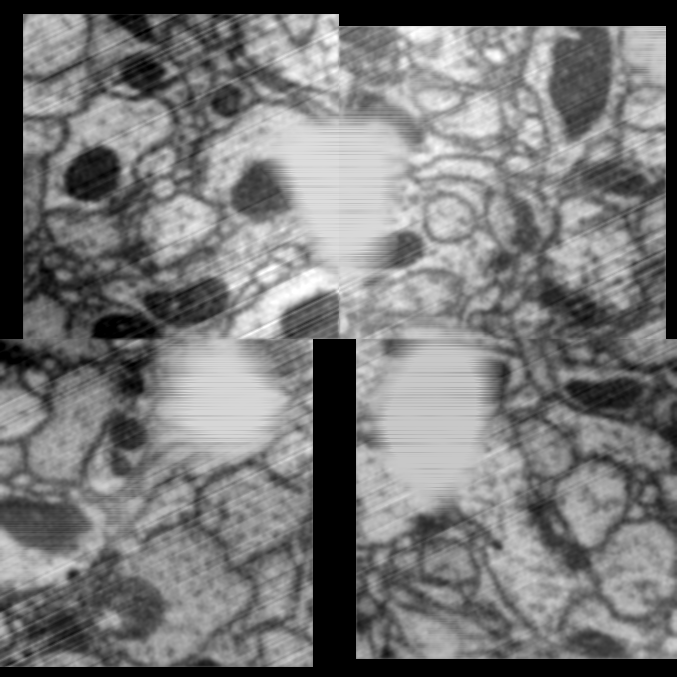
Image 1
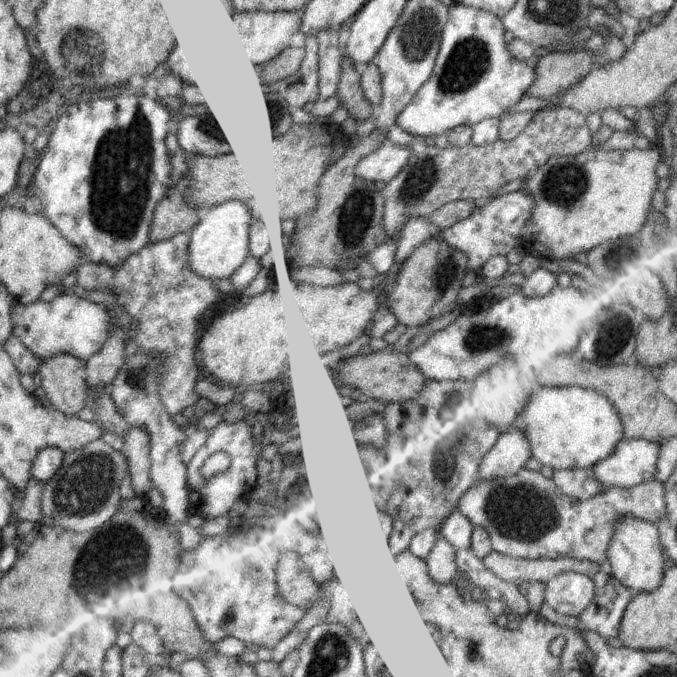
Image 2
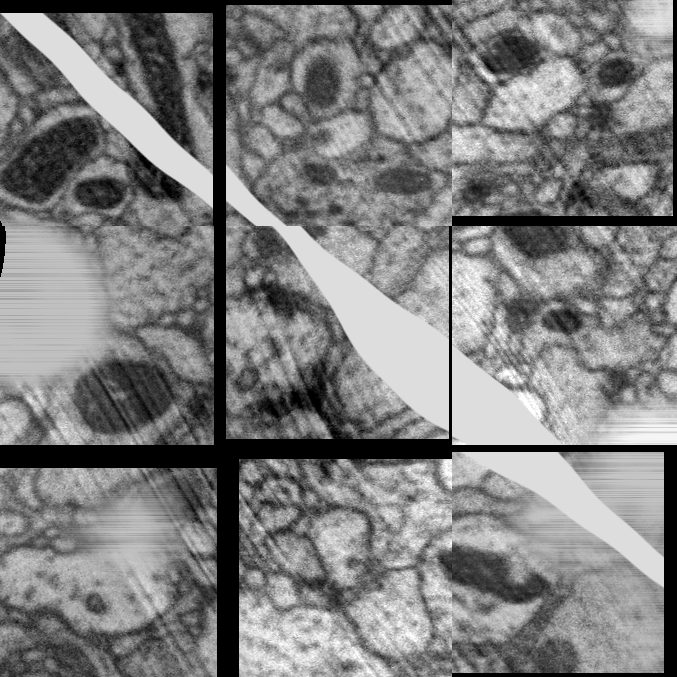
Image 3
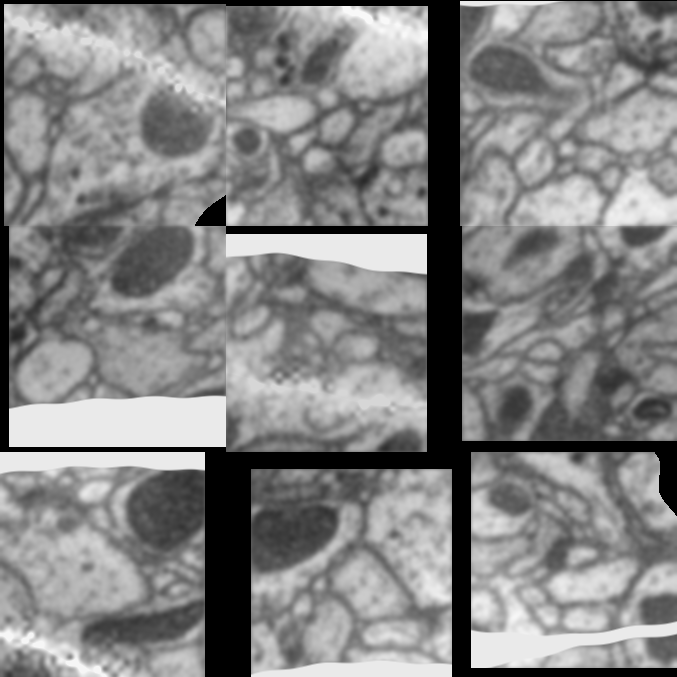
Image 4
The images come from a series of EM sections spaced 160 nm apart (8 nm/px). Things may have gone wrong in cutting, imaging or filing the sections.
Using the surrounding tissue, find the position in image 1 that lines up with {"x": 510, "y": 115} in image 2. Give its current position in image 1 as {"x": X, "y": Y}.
{"x": 304, "y": 258}

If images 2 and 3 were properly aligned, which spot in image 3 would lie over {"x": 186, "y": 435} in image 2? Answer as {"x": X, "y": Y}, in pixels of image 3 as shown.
{"x": 268, "y": 392}

